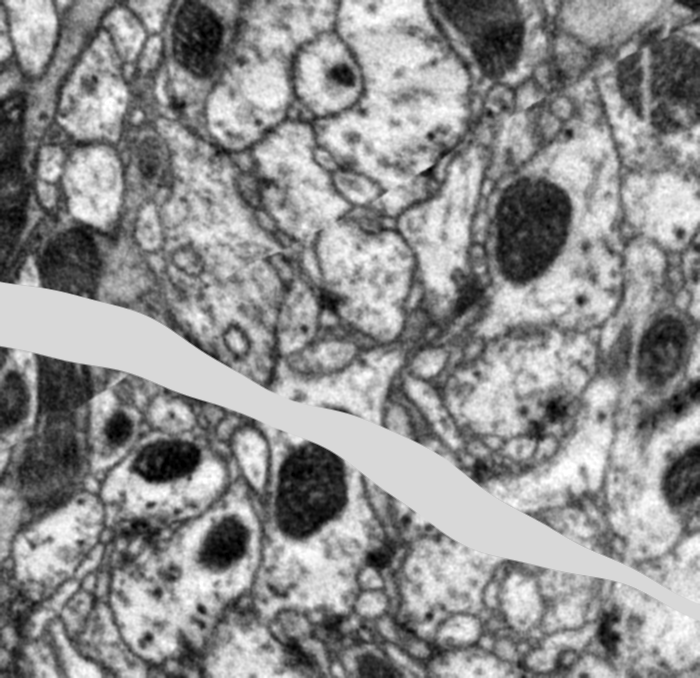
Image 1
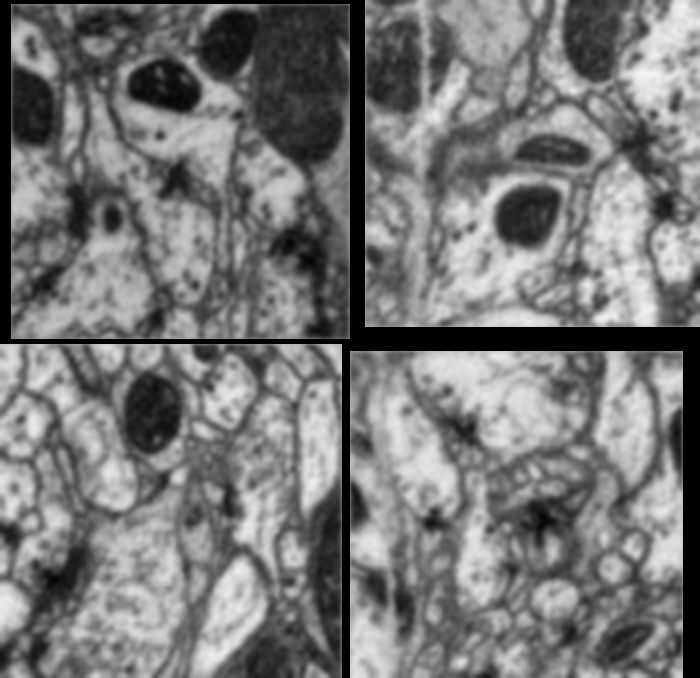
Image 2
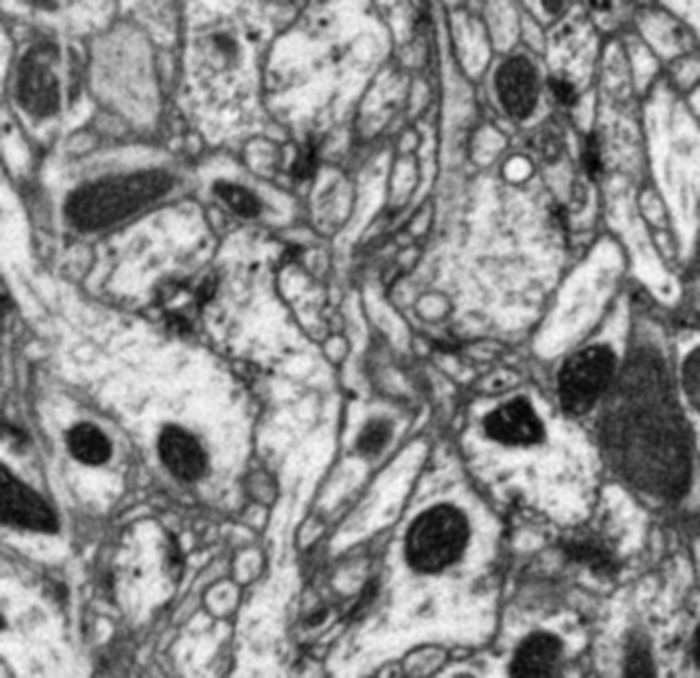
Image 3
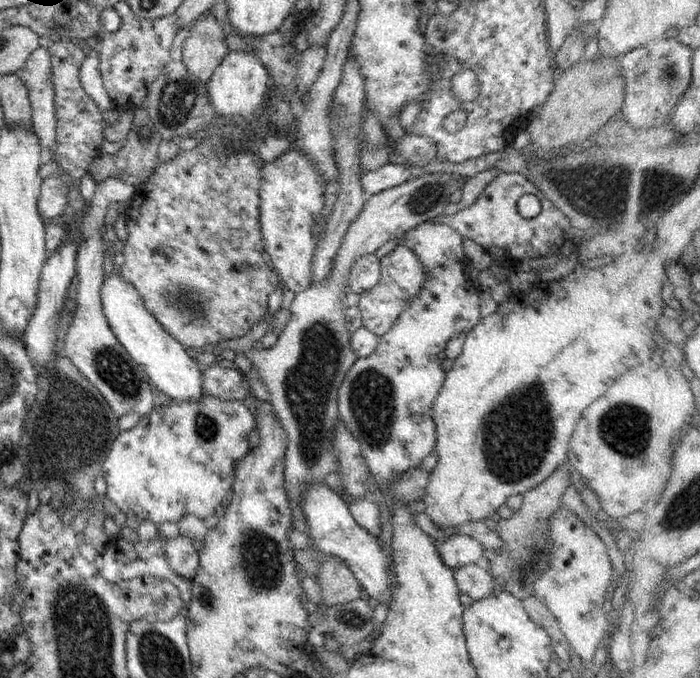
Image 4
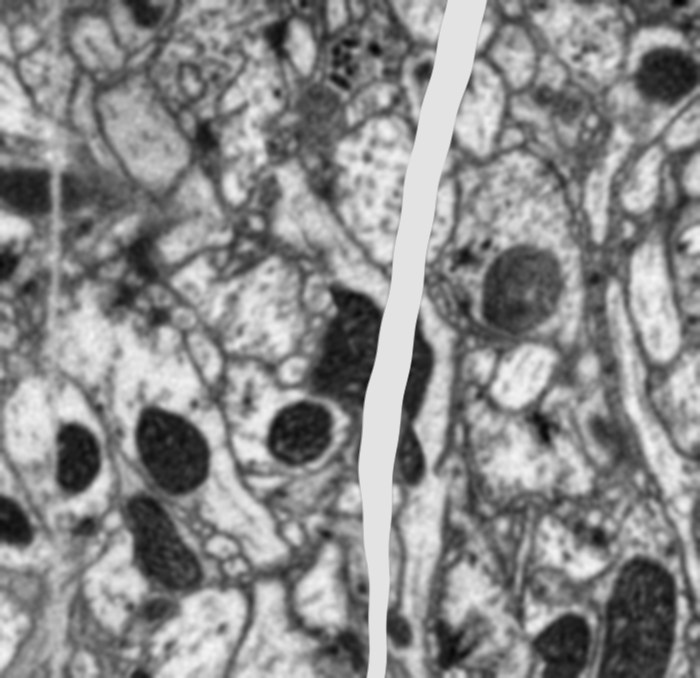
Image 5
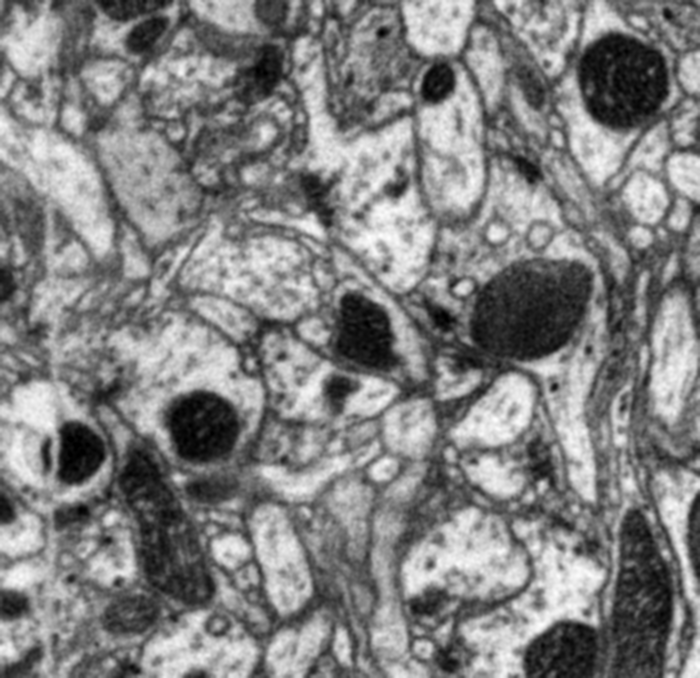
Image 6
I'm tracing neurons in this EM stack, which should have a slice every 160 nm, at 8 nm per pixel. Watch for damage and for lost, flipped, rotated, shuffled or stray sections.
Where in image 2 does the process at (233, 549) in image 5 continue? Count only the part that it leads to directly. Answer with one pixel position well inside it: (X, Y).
(613, 569)

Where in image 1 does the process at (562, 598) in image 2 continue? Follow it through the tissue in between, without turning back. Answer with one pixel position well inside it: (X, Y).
(455, 633)

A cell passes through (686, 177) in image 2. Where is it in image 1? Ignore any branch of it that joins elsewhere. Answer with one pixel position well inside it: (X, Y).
(358, 191)

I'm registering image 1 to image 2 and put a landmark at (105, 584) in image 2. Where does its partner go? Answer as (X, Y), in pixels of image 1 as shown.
(243, 204)

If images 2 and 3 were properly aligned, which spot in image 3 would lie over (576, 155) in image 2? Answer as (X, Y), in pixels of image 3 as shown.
(212, 187)

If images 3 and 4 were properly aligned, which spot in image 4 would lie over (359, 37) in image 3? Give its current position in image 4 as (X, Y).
(367, 43)

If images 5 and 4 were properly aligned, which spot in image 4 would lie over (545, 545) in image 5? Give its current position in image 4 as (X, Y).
(165, 554)

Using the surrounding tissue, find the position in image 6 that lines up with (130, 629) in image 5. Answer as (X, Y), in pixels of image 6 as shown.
(125, 624)

